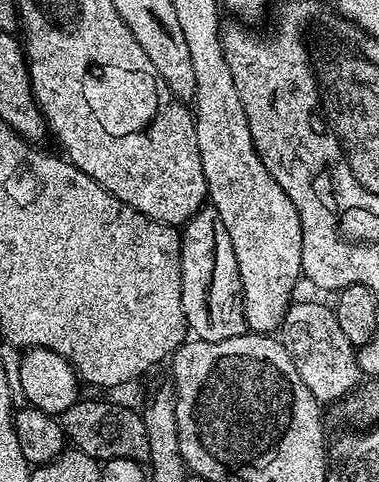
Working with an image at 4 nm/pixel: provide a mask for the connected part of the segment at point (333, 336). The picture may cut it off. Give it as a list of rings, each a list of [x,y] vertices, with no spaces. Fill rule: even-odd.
[[[299,300],[290,303],[279,329],[279,339],[291,354],[299,378],[303,378],[307,390],[311,390],[322,405],[329,406],[332,400],[344,401],[363,380],[363,373],[357,365],[357,348],[347,342],[347,334],[343,334],[337,313],[330,305],[328,308],[313,300]]]

